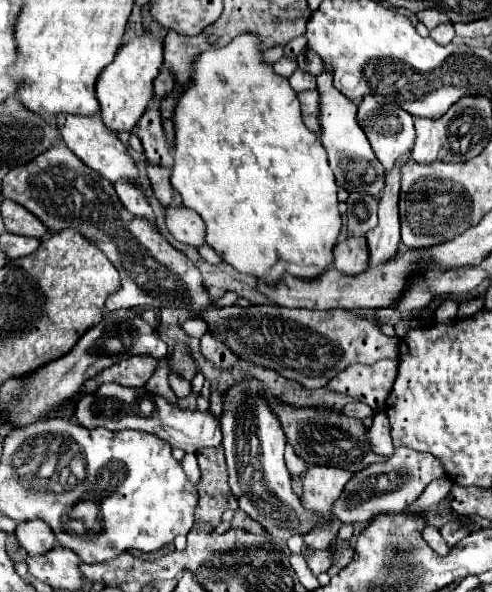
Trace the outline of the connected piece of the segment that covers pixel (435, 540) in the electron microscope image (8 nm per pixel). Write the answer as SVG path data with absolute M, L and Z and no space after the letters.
M427 525L427 527L421 531L421 537L427 541L427 545L429 545L435 553L439 553L439 555L447 555L447 553L449 553L449 545L445 543L445 539L441 537L441 533L439 533L437 527Z

